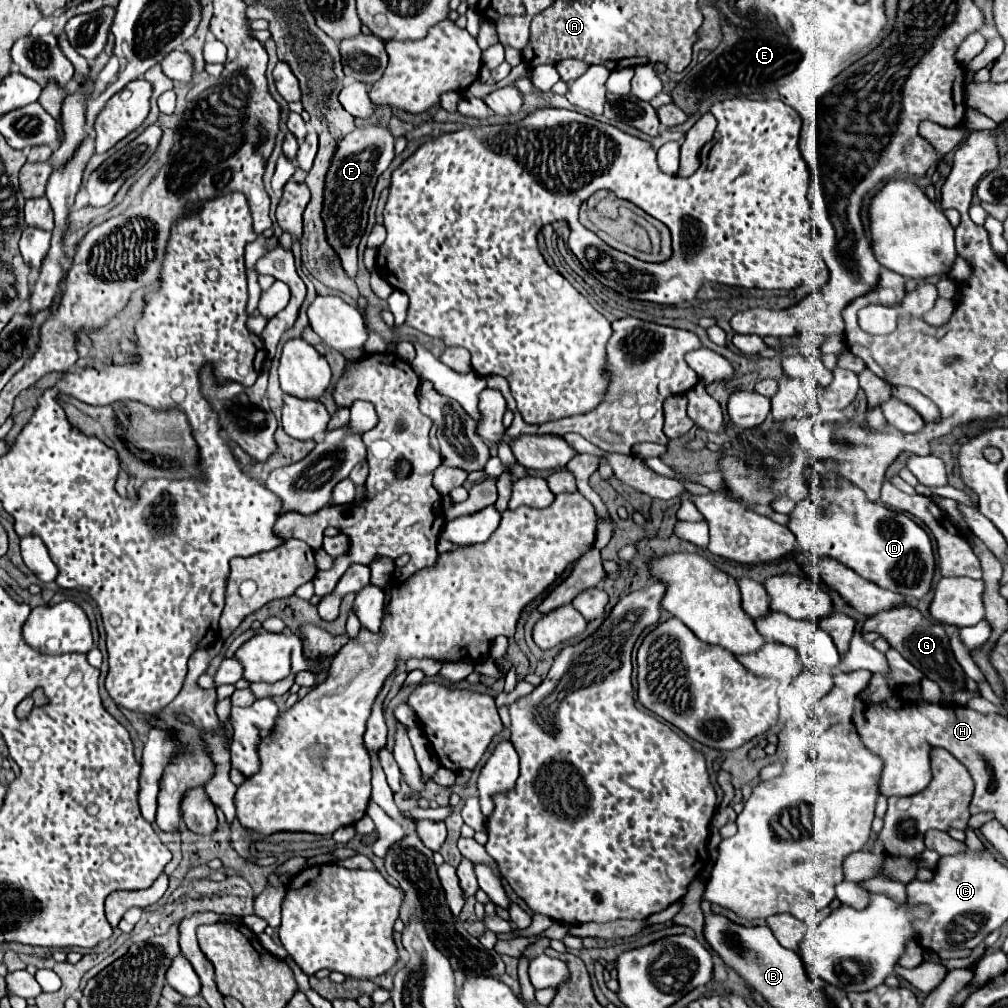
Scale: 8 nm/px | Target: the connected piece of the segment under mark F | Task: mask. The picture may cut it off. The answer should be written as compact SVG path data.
M381 122L355 128L337 142L325 176L325 198L321 218L325 222L325 236L329 246L337 252L341 266L349 278L357 276L357 248L367 226L367 212L373 198L373 188L381 172L391 164L395 156L395 138L389 126Z

